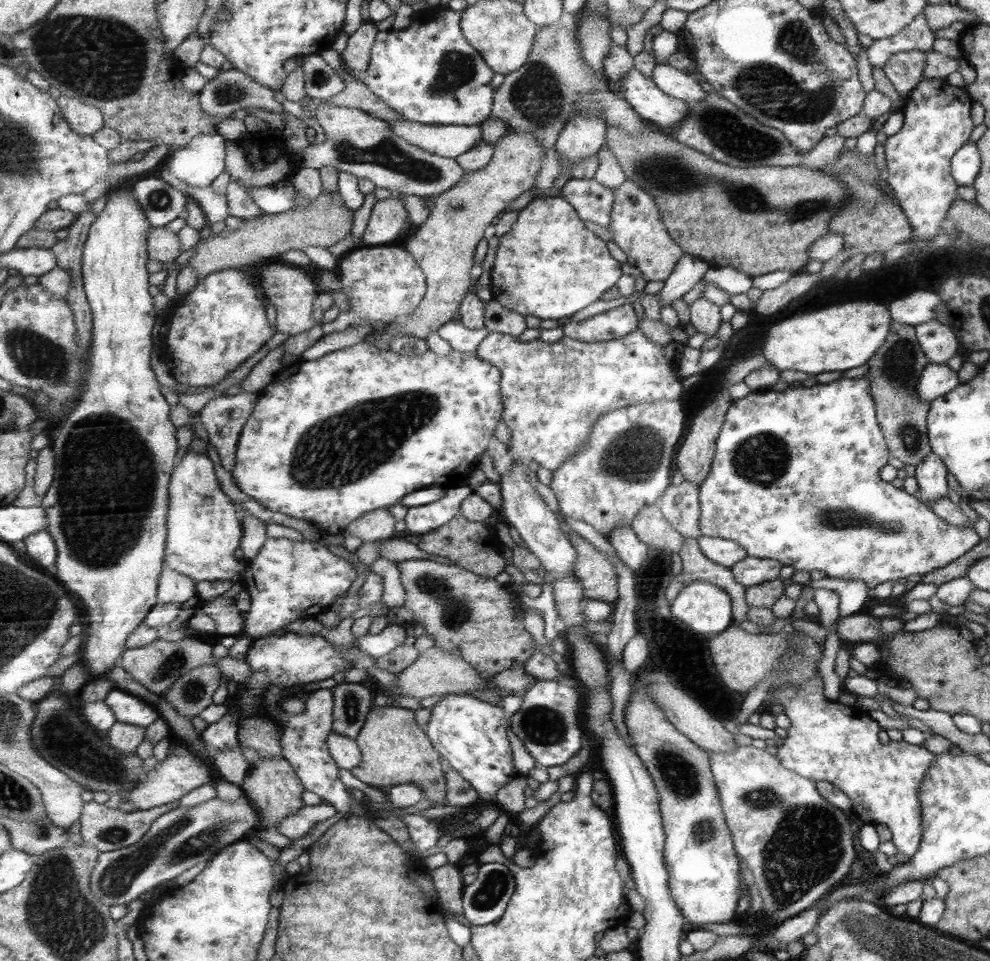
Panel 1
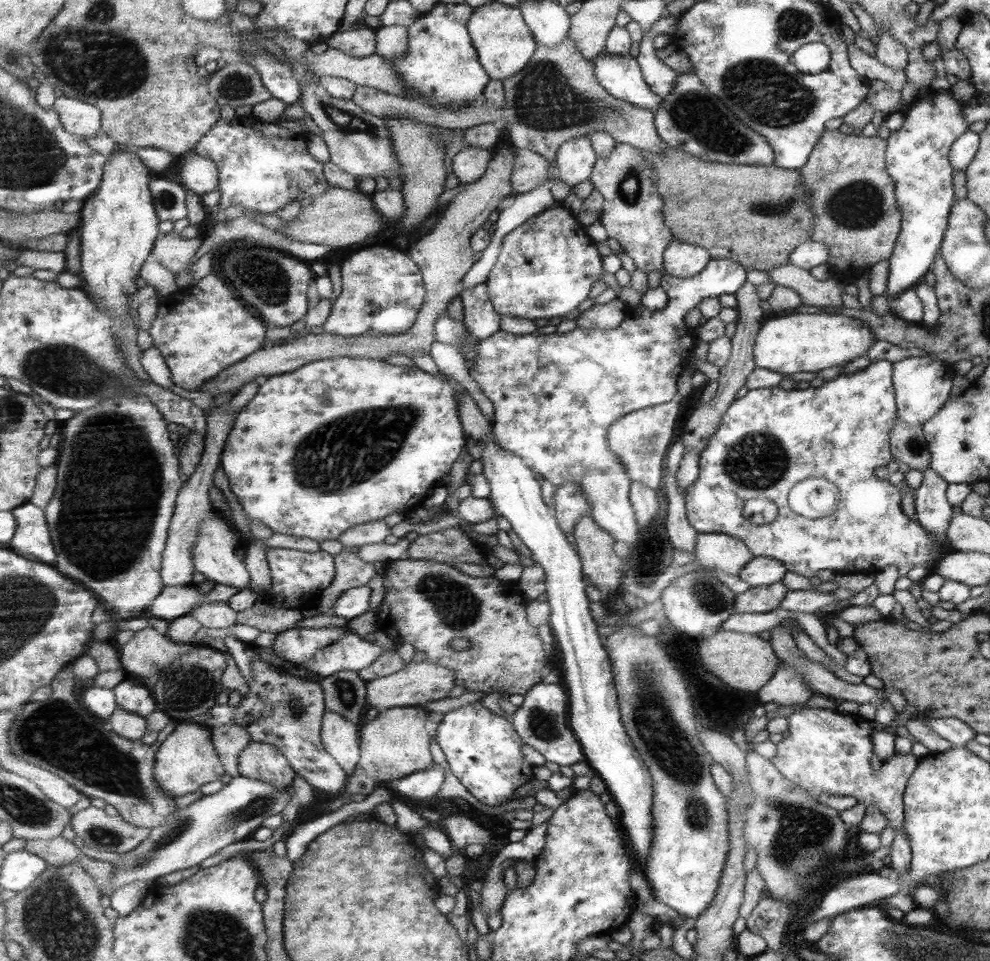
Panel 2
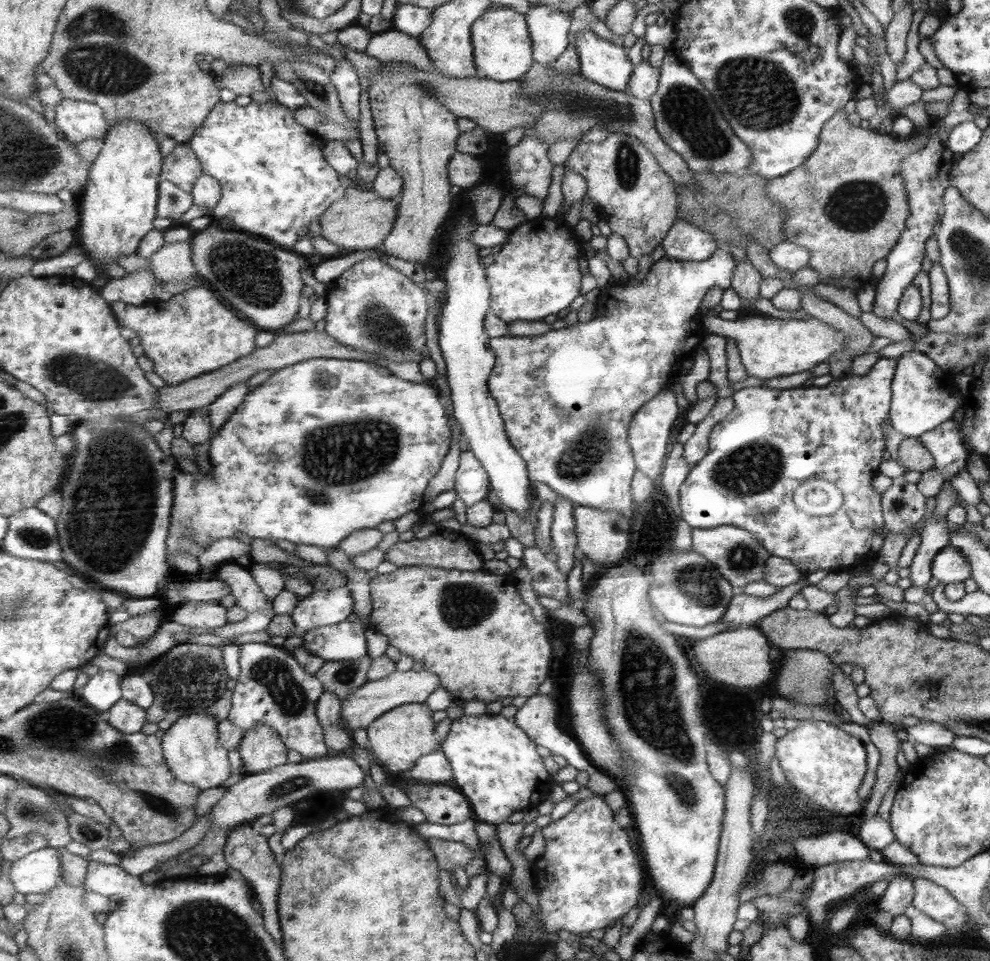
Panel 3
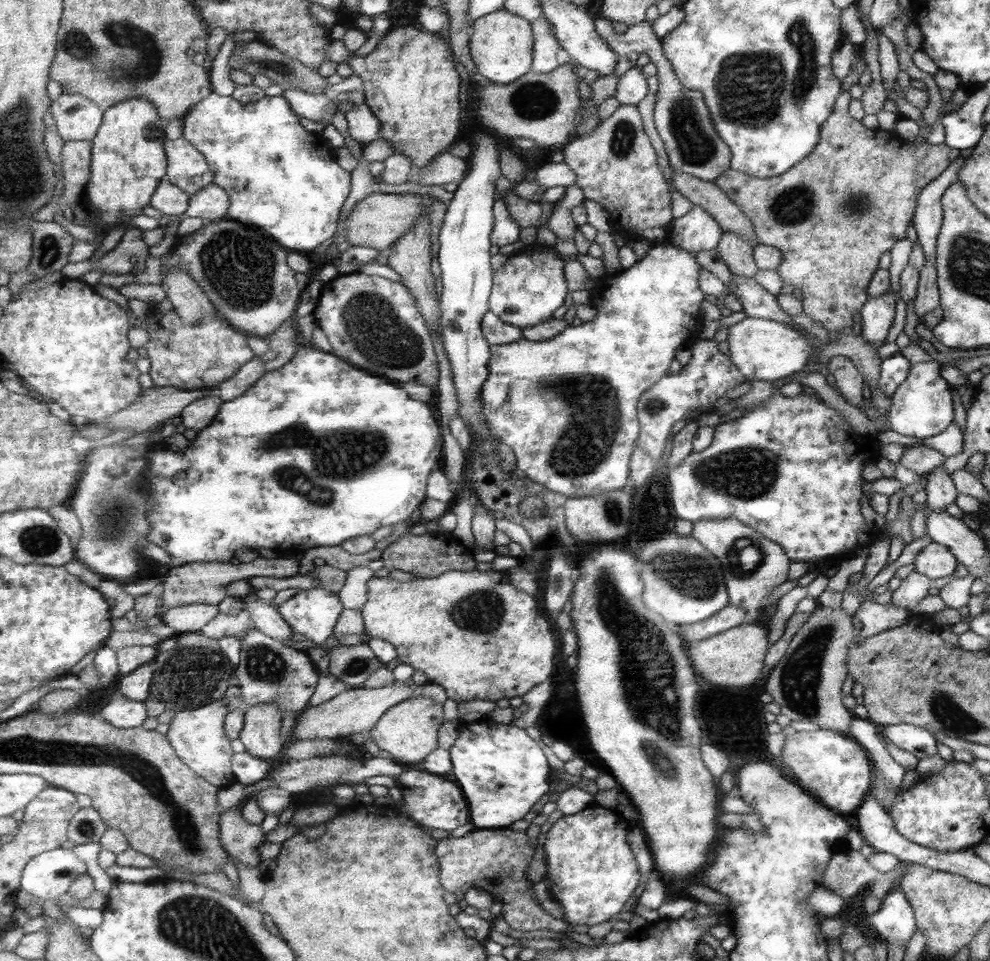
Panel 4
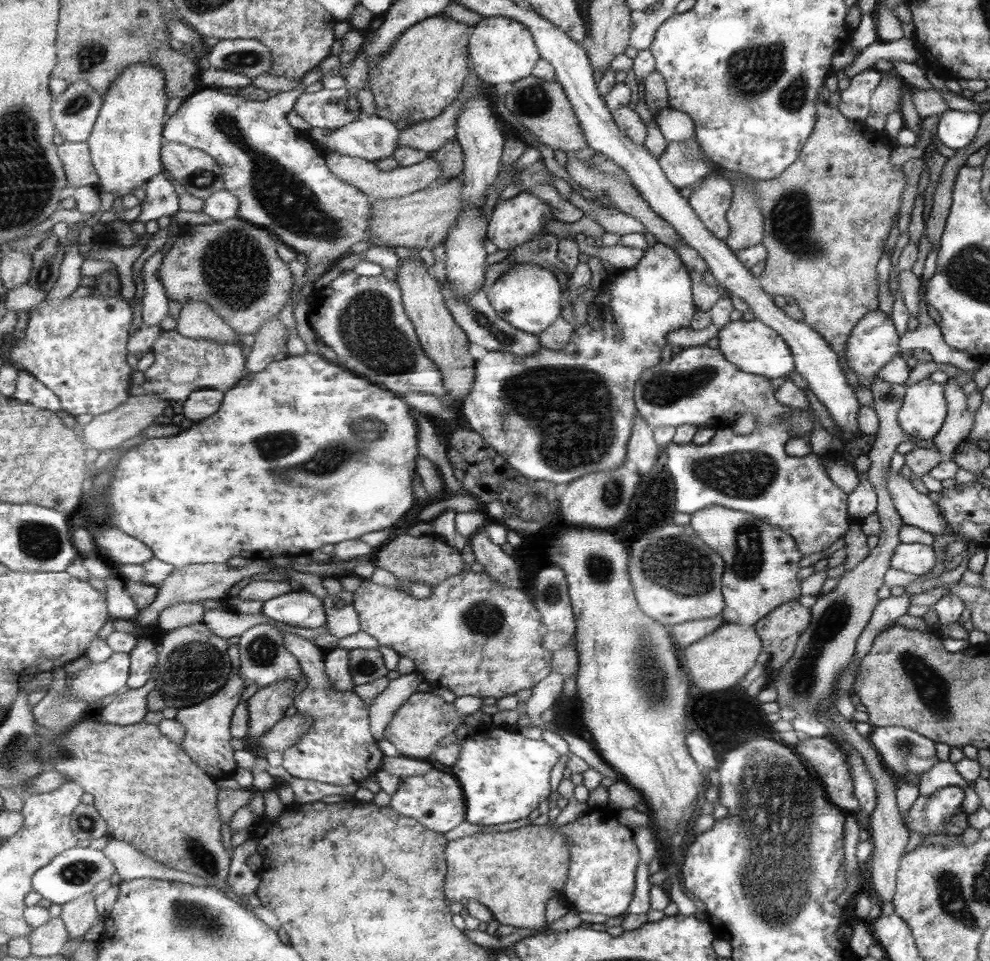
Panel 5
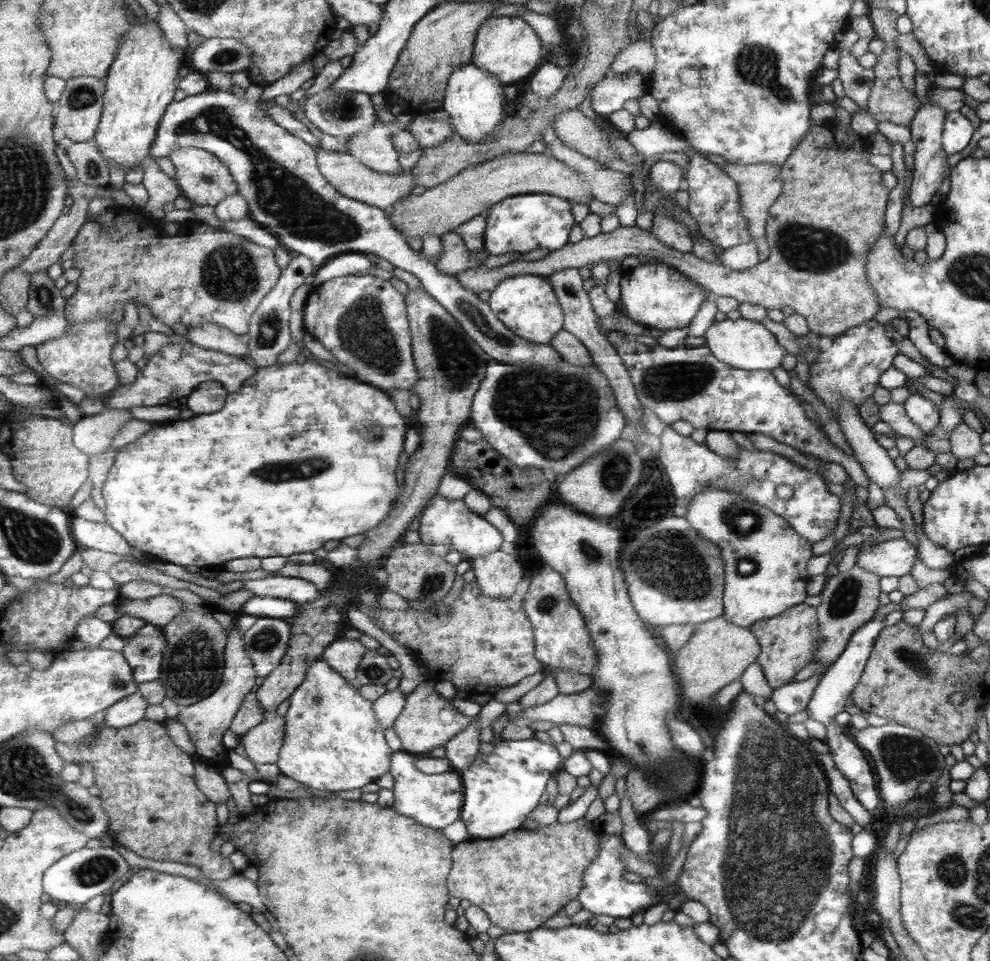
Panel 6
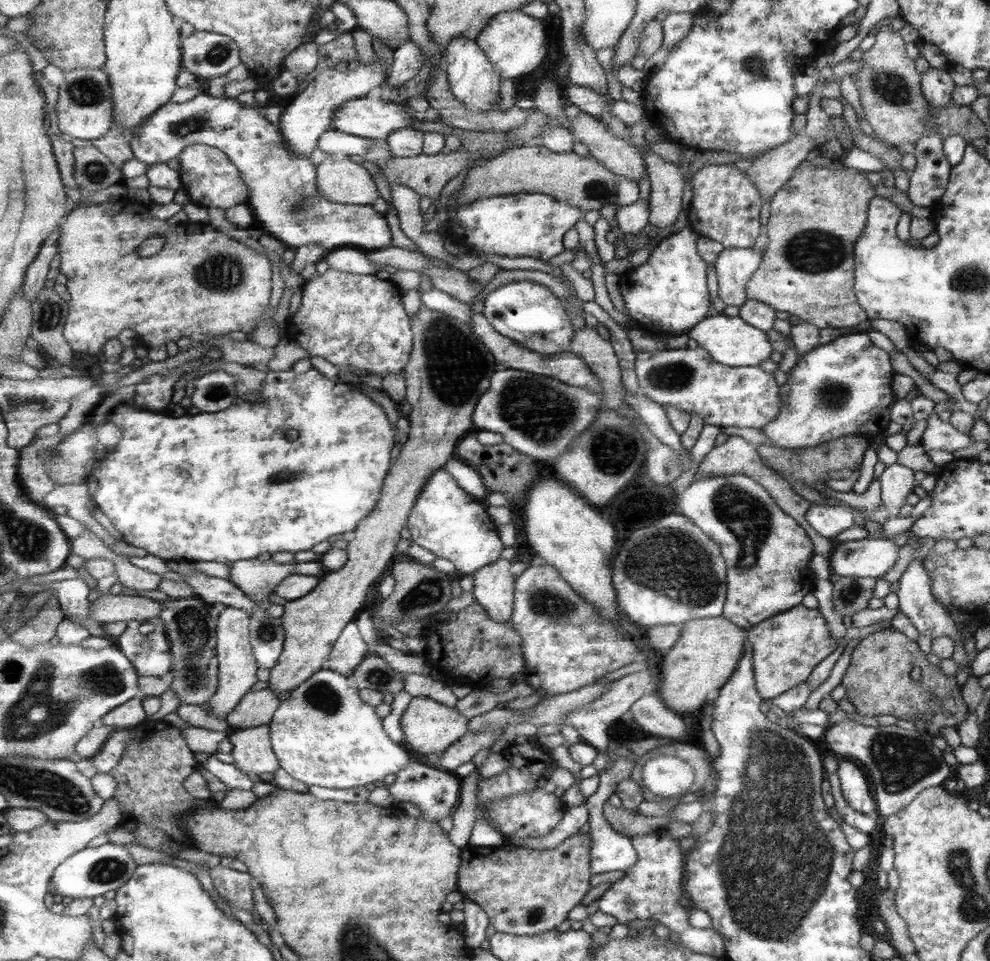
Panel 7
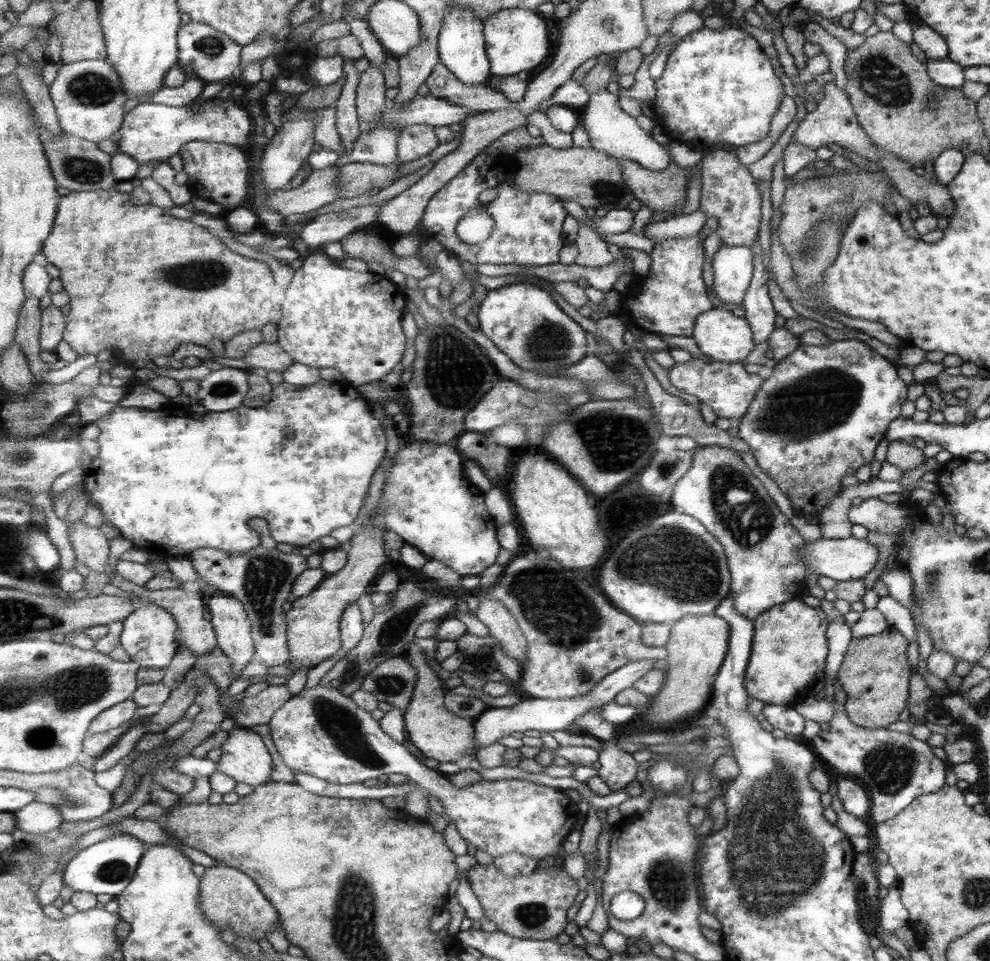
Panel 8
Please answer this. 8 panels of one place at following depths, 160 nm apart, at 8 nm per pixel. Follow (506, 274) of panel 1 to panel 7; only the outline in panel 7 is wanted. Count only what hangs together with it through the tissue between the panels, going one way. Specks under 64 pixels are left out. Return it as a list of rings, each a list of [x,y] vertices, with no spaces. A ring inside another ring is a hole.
[[[515,281],[491,292],[484,302],[483,313],[497,332],[511,337],[525,348],[543,354],[559,354],[570,350],[577,331],[565,305],[547,285]]]

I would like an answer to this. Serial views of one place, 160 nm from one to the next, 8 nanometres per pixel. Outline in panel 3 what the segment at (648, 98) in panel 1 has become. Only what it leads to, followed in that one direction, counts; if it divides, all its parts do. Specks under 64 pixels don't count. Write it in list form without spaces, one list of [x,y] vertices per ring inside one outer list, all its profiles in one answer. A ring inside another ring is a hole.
[[[574,28],[571,38],[577,41],[577,51],[582,61],[582,74],[600,86],[615,92],[628,93],[631,88],[631,76],[634,75],[633,62],[627,56],[627,50],[620,43],[609,41],[593,30],[577,30]]]

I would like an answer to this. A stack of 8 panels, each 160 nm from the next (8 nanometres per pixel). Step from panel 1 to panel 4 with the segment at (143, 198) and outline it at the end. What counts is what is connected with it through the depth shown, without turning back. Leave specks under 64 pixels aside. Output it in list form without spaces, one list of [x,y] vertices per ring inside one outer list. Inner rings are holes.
[[[165,177],[151,197],[150,205],[167,216],[181,216],[190,207],[190,196]]]

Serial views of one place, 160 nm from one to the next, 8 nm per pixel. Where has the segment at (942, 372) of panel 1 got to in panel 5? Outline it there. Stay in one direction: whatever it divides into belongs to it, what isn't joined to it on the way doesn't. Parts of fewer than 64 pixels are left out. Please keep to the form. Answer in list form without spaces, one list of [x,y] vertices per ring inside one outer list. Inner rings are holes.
[[[925,377],[906,386],[896,419],[903,432],[928,444],[938,433],[945,415],[943,385]]]

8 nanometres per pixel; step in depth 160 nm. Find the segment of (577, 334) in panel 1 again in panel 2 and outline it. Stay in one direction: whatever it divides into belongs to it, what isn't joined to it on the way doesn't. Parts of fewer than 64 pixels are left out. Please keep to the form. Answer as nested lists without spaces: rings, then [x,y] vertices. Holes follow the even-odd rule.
[[[617,298],[607,302],[607,304],[593,305],[578,317],[578,325],[590,329],[610,331],[625,320],[629,320],[626,308],[626,304]]]

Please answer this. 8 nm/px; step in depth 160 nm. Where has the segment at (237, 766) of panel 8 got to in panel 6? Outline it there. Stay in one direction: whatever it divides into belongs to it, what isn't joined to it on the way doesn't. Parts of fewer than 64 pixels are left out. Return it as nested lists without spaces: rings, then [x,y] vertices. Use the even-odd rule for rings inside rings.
[[[286,717],[267,718],[238,738],[254,764],[277,764],[286,738]]]

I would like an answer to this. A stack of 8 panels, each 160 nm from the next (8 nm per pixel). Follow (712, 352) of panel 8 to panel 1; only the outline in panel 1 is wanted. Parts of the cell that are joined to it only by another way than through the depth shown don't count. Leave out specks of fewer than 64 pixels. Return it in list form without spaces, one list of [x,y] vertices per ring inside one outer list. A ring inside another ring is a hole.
[[[875,300],[848,301],[811,314],[787,318],[767,330],[762,343],[762,357],[774,369],[797,370],[805,374],[839,372],[861,366],[882,346],[889,330],[890,311]]]

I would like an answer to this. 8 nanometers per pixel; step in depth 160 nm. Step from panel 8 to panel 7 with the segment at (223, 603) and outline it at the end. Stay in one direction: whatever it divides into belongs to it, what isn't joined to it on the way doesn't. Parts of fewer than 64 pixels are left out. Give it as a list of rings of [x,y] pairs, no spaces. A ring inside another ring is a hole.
[[[227,607],[220,612],[218,617],[217,655],[220,660],[218,678],[220,687],[218,693],[205,704],[209,716],[220,718],[234,711],[244,696],[249,693],[251,686],[257,684],[258,660],[254,654],[254,646],[251,645],[250,620],[252,613],[240,608]]]

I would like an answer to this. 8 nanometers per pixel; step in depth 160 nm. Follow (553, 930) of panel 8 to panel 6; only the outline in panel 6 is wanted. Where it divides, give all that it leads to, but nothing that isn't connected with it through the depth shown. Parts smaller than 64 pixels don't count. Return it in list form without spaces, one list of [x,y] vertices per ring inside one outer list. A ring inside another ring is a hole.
[[[585,819],[537,829],[517,829],[505,836],[483,840],[469,839],[455,845],[454,865],[448,878],[451,896],[464,898],[487,912],[493,926],[509,933],[531,932],[541,928],[569,902],[577,900],[584,889],[584,876],[588,866],[599,856],[602,834],[594,828],[594,821]]]

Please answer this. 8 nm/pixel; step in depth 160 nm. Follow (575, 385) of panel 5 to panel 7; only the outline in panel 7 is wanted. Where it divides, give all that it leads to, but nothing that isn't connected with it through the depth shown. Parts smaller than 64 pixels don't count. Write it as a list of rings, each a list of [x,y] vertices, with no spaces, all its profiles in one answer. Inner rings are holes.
[[[690,226],[661,239],[651,251],[649,259],[638,268],[619,273],[620,289],[625,297],[625,305],[630,315],[641,323],[643,329],[655,330],[658,333],[679,335],[682,330],[687,331],[705,318],[709,310],[709,292],[705,286],[705,262],[699,258],[695,242],[698,234]],[[505,368],[497,371],[492,378],[489,390],[483,394],[474,412],[475,430],[496,432],[504,436],[504,442],[523,454],[534,456],[536,460],[555,462],[586,428],[594,423],[598,414],[605,409],[602,406],[603,395],[590,388],[579,388],[565,384],[556,378]]]

